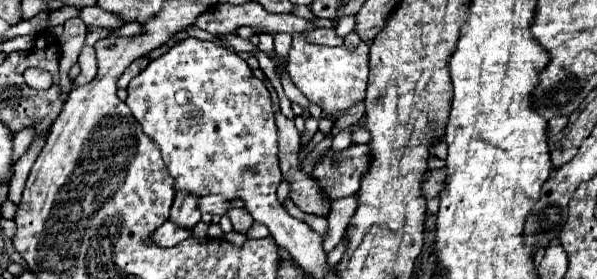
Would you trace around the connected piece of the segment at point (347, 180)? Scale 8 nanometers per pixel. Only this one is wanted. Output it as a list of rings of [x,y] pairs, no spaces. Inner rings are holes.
[[[350,145],[340,153],[328,151],[316,165],[312,177],[322,185],[328,199],[336,201],[360,189],[360,173],[364,169],[368,169],[368,147]]]

